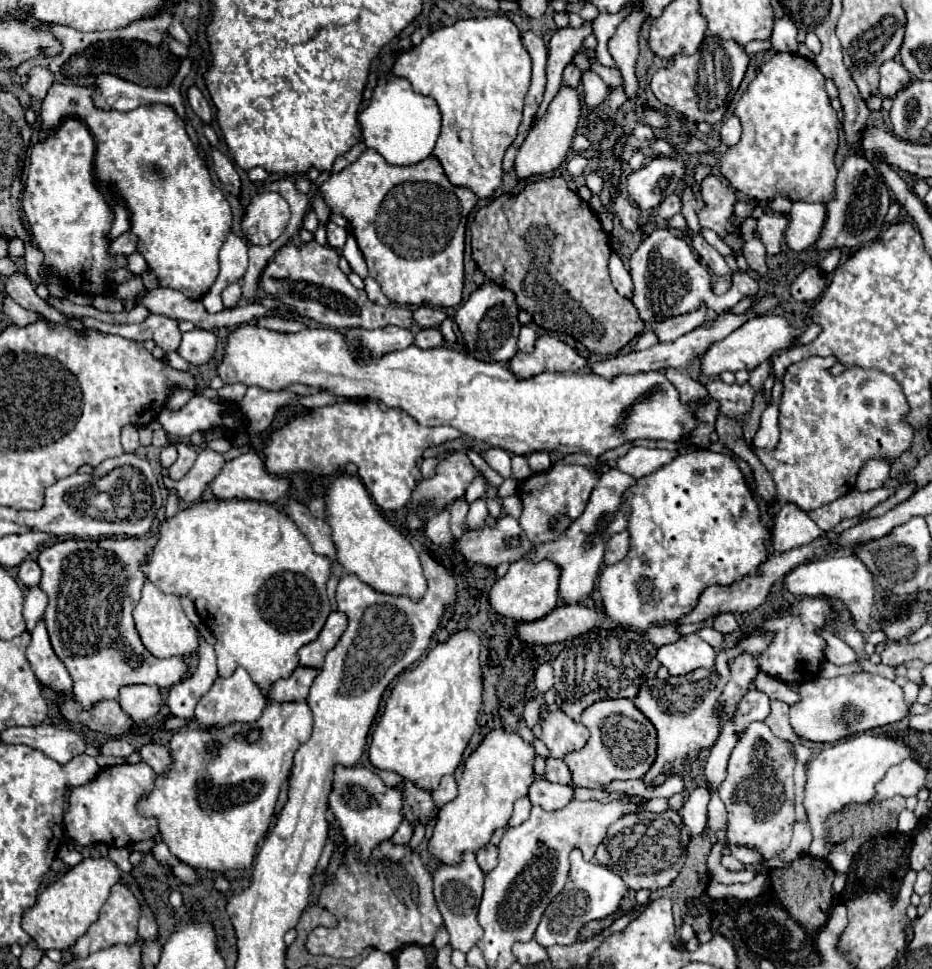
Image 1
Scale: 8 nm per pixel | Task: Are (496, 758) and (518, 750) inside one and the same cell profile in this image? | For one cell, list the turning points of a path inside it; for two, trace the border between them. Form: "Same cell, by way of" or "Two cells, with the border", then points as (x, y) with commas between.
Same cell, by way of (516, 749)

